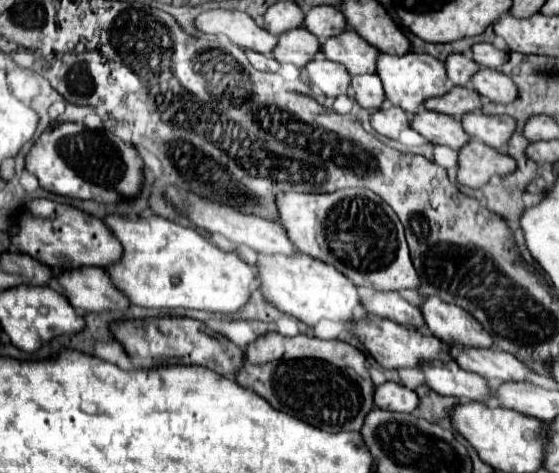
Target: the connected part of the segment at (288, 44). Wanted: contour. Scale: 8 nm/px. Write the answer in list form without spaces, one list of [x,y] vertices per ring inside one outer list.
[[[293,28],[279,36],[279,44],[273,50],[273,56],[281,64],[295,64],[297,68],[305,68],[313,60],[313,56],[321,50],[321,42],[305,28]]]

